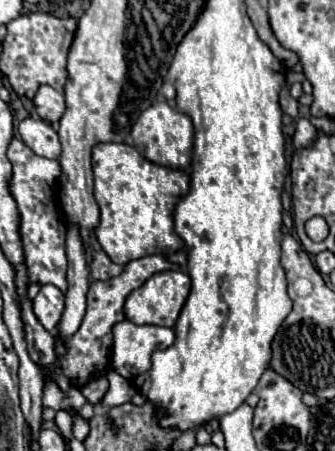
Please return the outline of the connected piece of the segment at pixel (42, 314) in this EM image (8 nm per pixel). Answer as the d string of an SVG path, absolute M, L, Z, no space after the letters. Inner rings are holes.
M46 284L40 288L34 300L36 300L36 318L48 332L54 334L64 312L64 294L52 284Z

